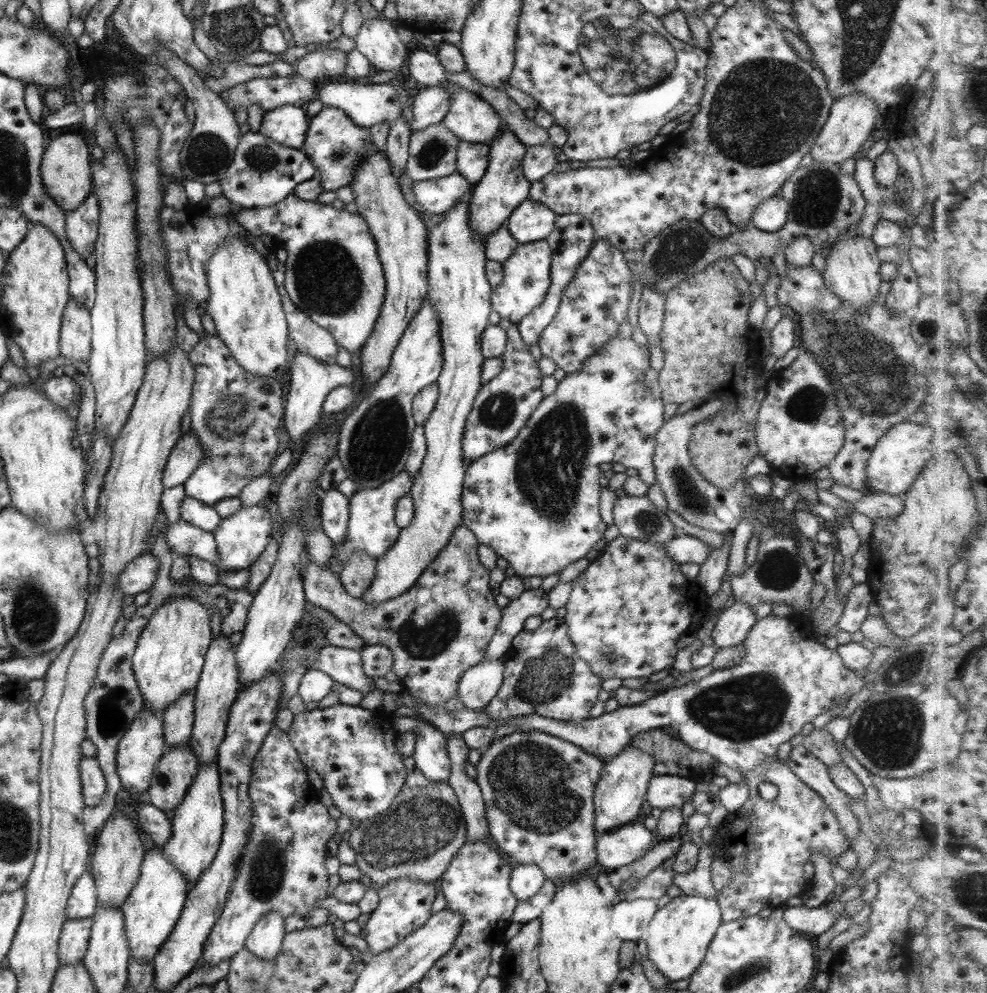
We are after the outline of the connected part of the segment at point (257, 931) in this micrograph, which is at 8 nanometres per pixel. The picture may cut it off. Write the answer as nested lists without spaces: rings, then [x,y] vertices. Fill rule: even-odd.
[[[275,912],[263,914],[255,921],[244,943],[244,949],[261,960],[274,959],[281,951],[284,918]]]

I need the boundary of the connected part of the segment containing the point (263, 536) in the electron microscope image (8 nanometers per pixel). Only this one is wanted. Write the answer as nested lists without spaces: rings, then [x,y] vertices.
[[[241,506],[231,516],[222,519],[211,533],[216,542],[217,568],[232,571],[248,569],[271,539],[271,516],[262,506]]]

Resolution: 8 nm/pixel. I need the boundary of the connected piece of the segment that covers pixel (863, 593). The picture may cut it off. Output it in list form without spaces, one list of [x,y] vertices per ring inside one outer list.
[[[866,583],[855,584],[851,587],[849,595],[843,604],[842,613],[836,625],[842,631],[857,632],[865,620],[867,606],[873,601],[871,591]]]

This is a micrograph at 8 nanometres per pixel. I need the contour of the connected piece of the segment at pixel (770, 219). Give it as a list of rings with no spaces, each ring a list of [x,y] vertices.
[[[771,196],[753,209],[749,224],[763,232],[778,231],[785,224],[789,210],[782,197]]]

